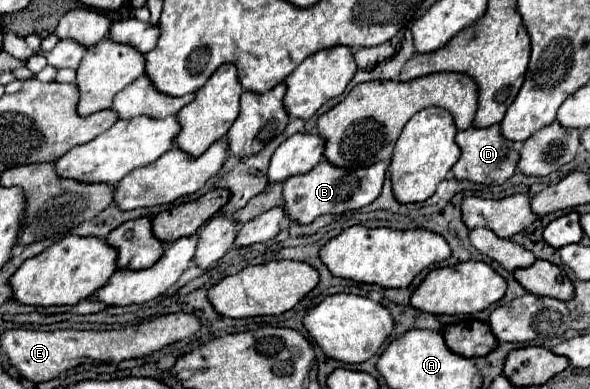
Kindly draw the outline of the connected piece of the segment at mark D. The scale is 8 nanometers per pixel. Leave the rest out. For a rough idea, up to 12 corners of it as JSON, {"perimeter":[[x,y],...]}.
{"perimeter":[[499,124],[457,132],[455,180],[503,184],[519,146]]}

